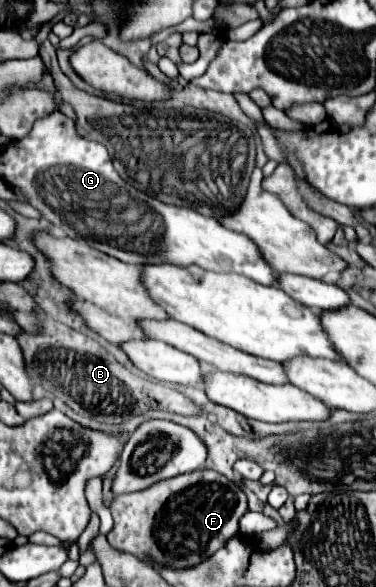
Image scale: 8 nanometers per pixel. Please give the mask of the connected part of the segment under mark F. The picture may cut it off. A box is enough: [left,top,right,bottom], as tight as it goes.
[106,468,246,570]

